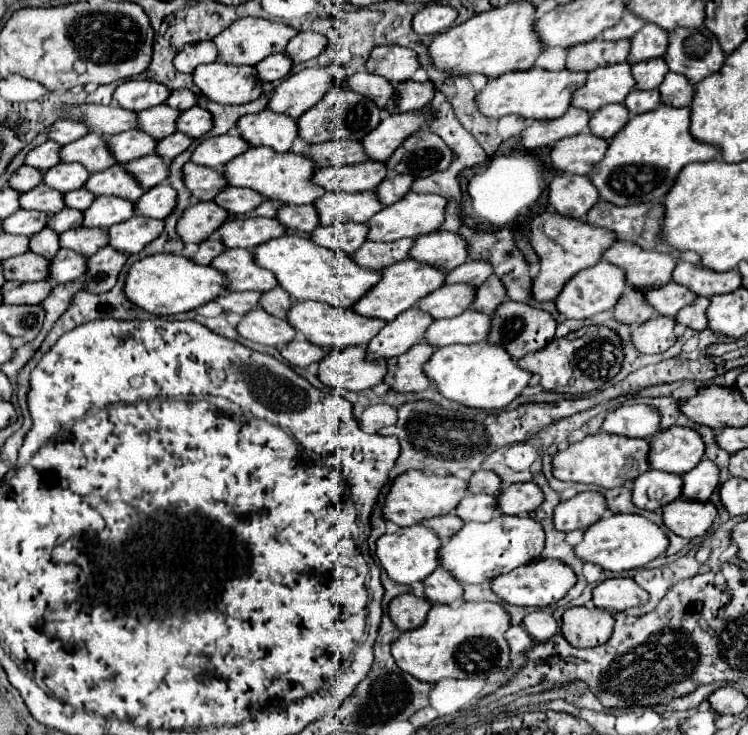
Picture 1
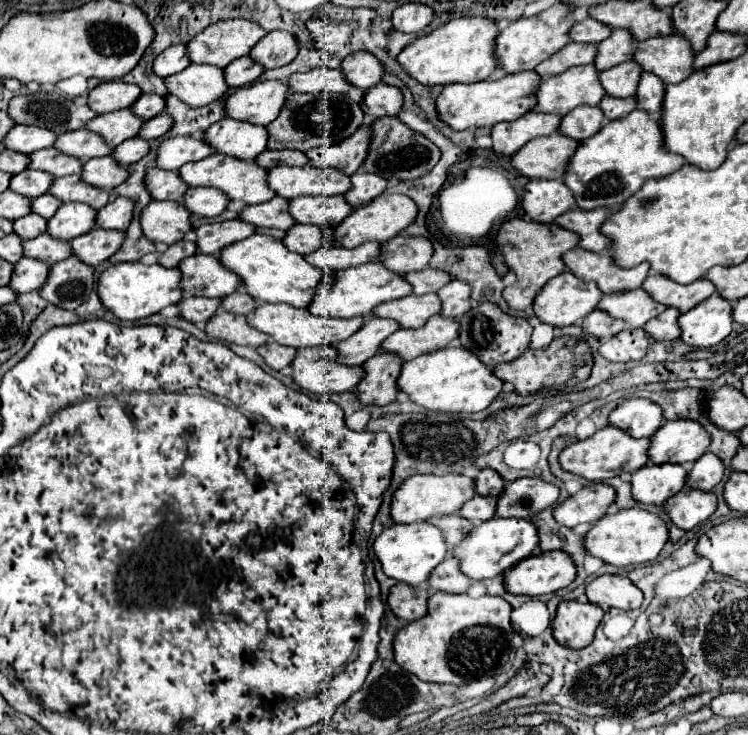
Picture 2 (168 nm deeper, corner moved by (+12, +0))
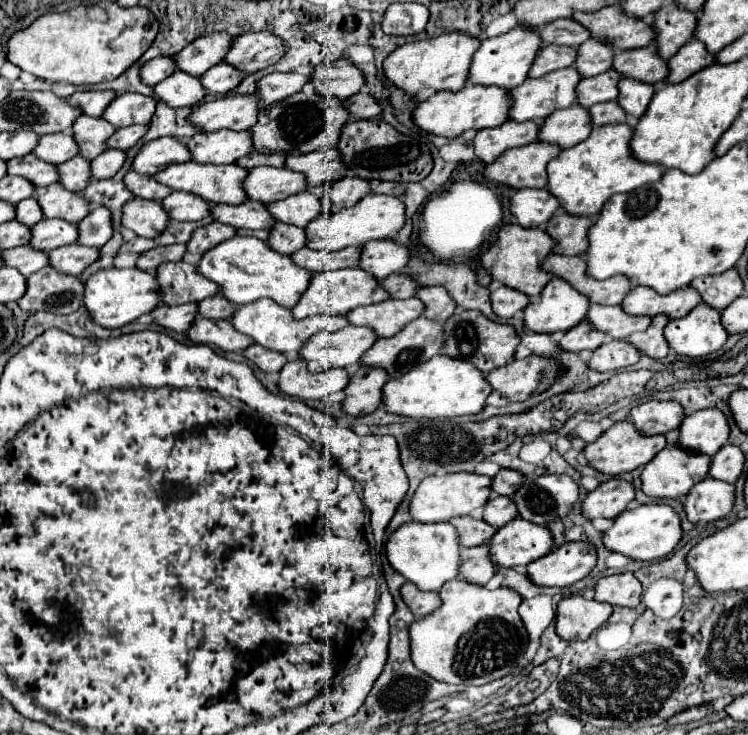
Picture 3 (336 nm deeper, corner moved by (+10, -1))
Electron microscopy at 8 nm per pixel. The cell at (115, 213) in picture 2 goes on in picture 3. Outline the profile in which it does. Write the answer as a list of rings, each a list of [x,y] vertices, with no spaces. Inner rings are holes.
[[[104,205],[96,207],[94,211],[90,211],[78,223],[78,229],[80,229],[80,237],[78,237],[78,243],[80,245],[102,247],[112,237],[112,233],[114,233],[110,209],[106,209]]]

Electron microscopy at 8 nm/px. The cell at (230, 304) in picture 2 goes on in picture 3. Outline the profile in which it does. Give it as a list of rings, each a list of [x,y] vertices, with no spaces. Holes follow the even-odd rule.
[[[222,295],[208,297],[206,301],[200,301],[198,307],[200,307],[200,315],[204,315],[208,319],[230,319],[236,311],[236,305],[226,301],[226,297],[222,297]]]

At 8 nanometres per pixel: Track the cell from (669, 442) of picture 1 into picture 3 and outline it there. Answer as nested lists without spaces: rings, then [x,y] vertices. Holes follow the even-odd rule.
[[[702,409],[684,417],[678,427],[676,445],[712,457],[728,441],[728,421],[726,415],[718,409]]]

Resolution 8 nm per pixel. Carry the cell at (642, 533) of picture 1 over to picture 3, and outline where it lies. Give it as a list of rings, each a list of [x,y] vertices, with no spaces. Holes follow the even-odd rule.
[[[652,503],[652,505],[640,505],[632,511],[620,513],[614,519],[614,525],[608,531],[604,531],[602,541],[606,549],[614,553],[622,553],[634,561],[654,561],[670,555],[676,543],[680,541],[680,537],[682,537],[682,529],[680,529],[678,513],[668,505]]]

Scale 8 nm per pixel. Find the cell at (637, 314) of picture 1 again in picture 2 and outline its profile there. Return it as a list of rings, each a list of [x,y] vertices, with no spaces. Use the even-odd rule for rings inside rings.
[[[602,310],[590,312],[582,322],[582,330],[590,336],[596,336],[596,338],[612,338],[618,332],[622,332],[624,328],[626,328],[626,324],[622,320],[612,320]]]

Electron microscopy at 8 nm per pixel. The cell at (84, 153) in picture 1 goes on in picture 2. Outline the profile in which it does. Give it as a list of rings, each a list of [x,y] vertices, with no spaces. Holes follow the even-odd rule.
[[[44,148],[30,154],[28,168],[42,170],[52,176],[68,176],[68,174],[80,174],[82,162],[72,156],[64,156],[56,148]]]

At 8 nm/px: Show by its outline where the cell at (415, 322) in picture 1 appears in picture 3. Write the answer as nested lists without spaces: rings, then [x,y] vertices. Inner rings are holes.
[[[350,325],[338,333],[318,333],[314,335],[300,355],[308,363],[308,371],[320,373],[334,367],[360,365],[362,355],[376,343],[378,335],[370,327]]]

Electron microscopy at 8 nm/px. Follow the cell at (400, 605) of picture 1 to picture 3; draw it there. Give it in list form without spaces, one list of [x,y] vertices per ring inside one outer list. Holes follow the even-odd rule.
[[[404,583],[400,595],[416,619],[432,613],[440,605],[440,597],[434,591],[420,591],[414,583]]]

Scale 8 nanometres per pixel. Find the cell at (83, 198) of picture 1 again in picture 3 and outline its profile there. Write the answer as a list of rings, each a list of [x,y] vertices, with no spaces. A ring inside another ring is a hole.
[[[36,197],[24,199],[16,205],[16,219],[26,225],[36,225],[42,217],[44,217],[44,213],[42,213],[42,207],[38,205]]]

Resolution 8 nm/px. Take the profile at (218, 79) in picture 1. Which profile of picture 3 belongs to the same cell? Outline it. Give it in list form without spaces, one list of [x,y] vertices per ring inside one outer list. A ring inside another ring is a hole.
[[[176,71],[170,79],[154,85],[158,99],[166,101],[170,107],[194,107],[206,97],[206,89],[200,83],[200,77]]]

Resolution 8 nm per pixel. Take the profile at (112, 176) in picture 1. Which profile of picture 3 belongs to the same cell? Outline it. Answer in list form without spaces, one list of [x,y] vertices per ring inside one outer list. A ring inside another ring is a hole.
[[[54,183],[36,189],[36,199],[44,211],[44,217],[62,217],[66,221],[80,223],[88,215],[88,199],[68,191],[64,185]]]

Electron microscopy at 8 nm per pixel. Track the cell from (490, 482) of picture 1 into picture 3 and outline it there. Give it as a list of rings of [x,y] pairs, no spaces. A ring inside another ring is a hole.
[[[500,469],[496,477],[492,477],[492,491],[496,495],[506,495],[510,497],[510,493],[514,493],[514,489],[518,489],[518,485],[522,483],[522,473],[514,471],[514,469]]]

